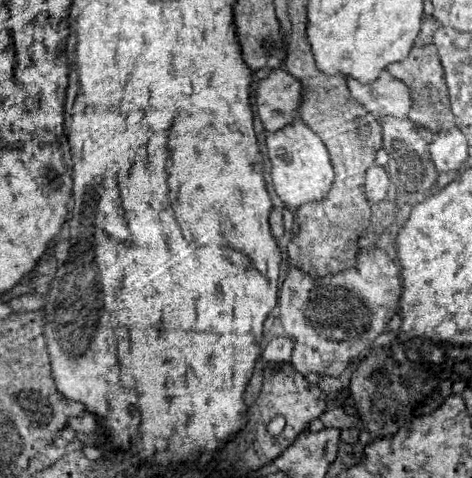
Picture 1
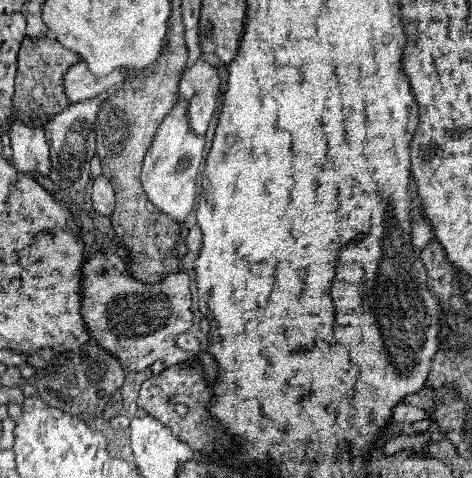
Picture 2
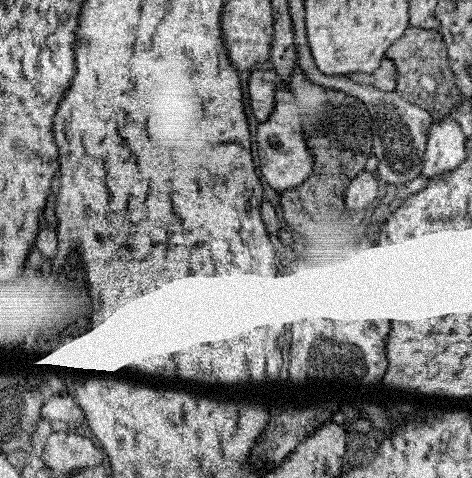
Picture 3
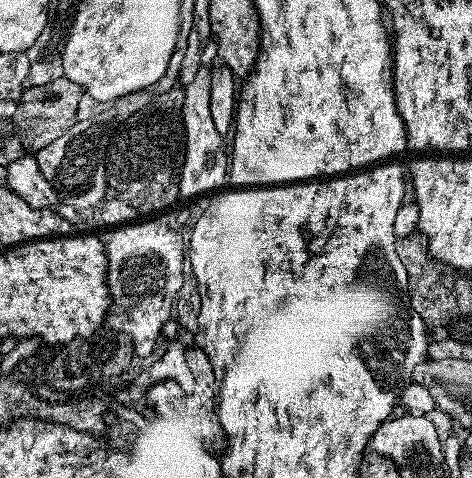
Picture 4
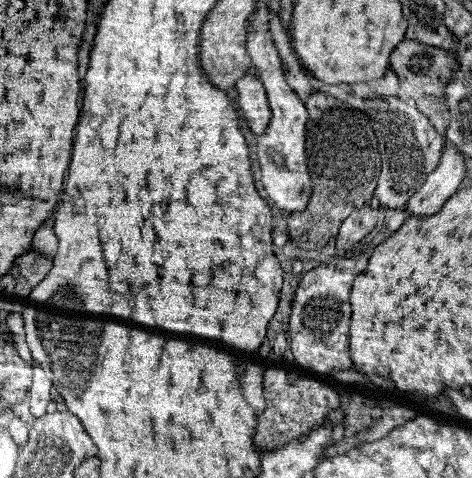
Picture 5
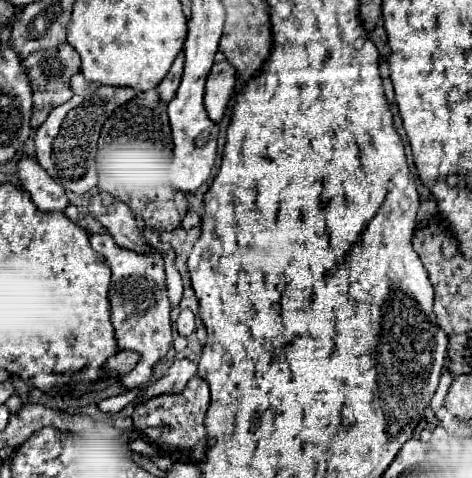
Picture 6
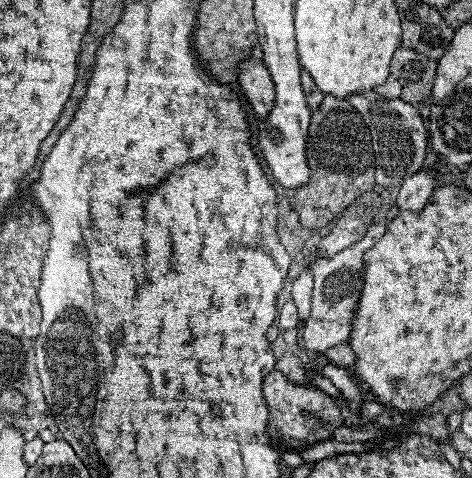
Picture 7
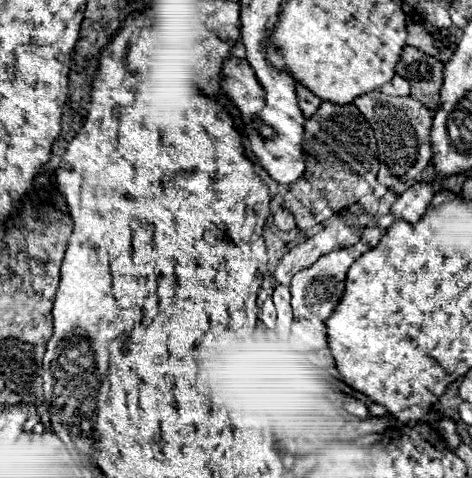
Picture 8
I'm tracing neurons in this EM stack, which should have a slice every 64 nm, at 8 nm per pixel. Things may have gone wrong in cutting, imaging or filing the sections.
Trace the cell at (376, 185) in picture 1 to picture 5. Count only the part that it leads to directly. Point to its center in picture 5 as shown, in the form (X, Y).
(357, 226)

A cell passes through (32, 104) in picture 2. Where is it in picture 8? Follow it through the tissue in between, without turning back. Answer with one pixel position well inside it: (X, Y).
(424, 72)

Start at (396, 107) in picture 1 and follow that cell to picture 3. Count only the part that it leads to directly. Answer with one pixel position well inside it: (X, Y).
(385, 79)

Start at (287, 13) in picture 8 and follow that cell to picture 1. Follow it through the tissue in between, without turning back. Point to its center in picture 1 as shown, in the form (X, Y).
(367, 2)

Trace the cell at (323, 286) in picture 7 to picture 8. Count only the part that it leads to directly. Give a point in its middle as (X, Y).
(316, 291)

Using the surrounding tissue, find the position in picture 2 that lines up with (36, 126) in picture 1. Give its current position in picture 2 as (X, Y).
(444, 107)

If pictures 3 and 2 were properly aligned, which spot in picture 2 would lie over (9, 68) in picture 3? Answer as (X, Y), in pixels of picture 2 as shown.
(462, 64)

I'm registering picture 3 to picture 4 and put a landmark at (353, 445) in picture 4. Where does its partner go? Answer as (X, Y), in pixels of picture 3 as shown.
(115, 463)

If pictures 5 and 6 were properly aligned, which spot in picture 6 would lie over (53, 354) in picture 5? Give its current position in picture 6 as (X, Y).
(419, 380)

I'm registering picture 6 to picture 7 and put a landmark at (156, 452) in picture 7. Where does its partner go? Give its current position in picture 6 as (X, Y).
(315, 468)

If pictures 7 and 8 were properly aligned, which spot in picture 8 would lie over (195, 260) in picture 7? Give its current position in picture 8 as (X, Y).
(194, 256)

